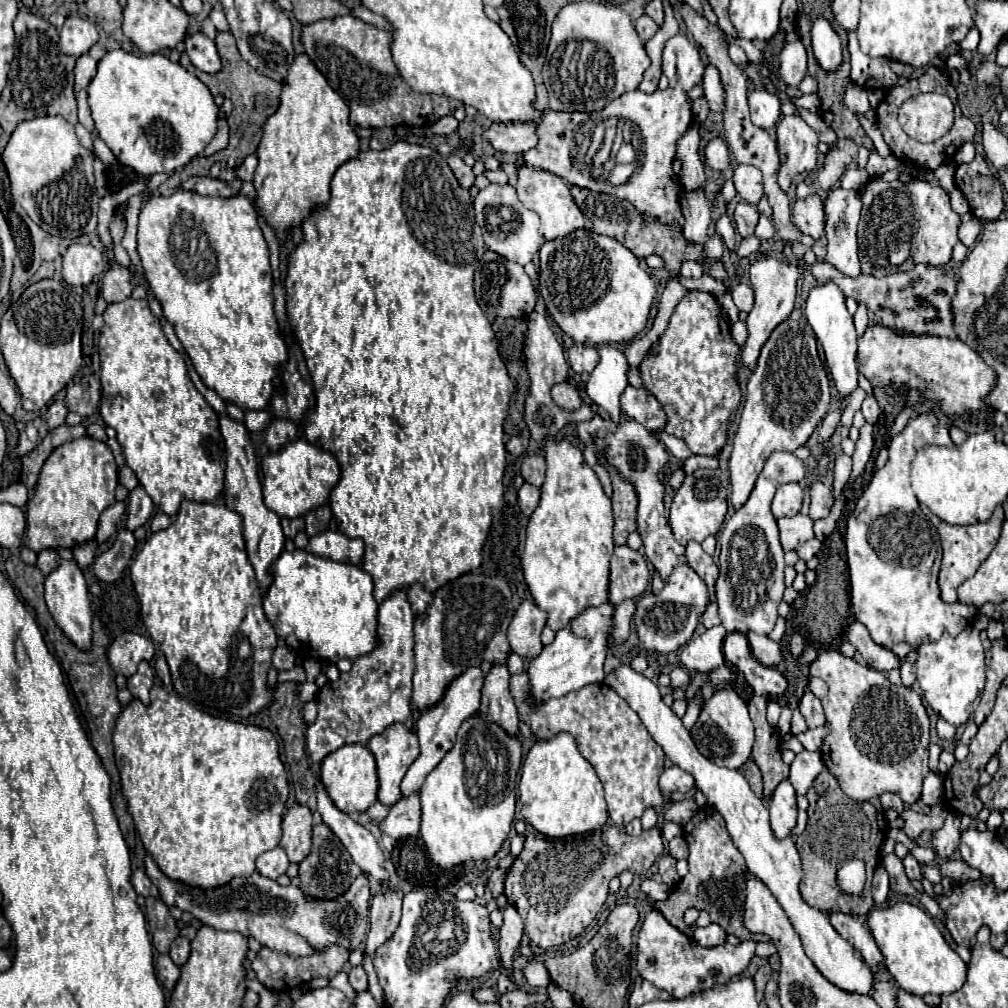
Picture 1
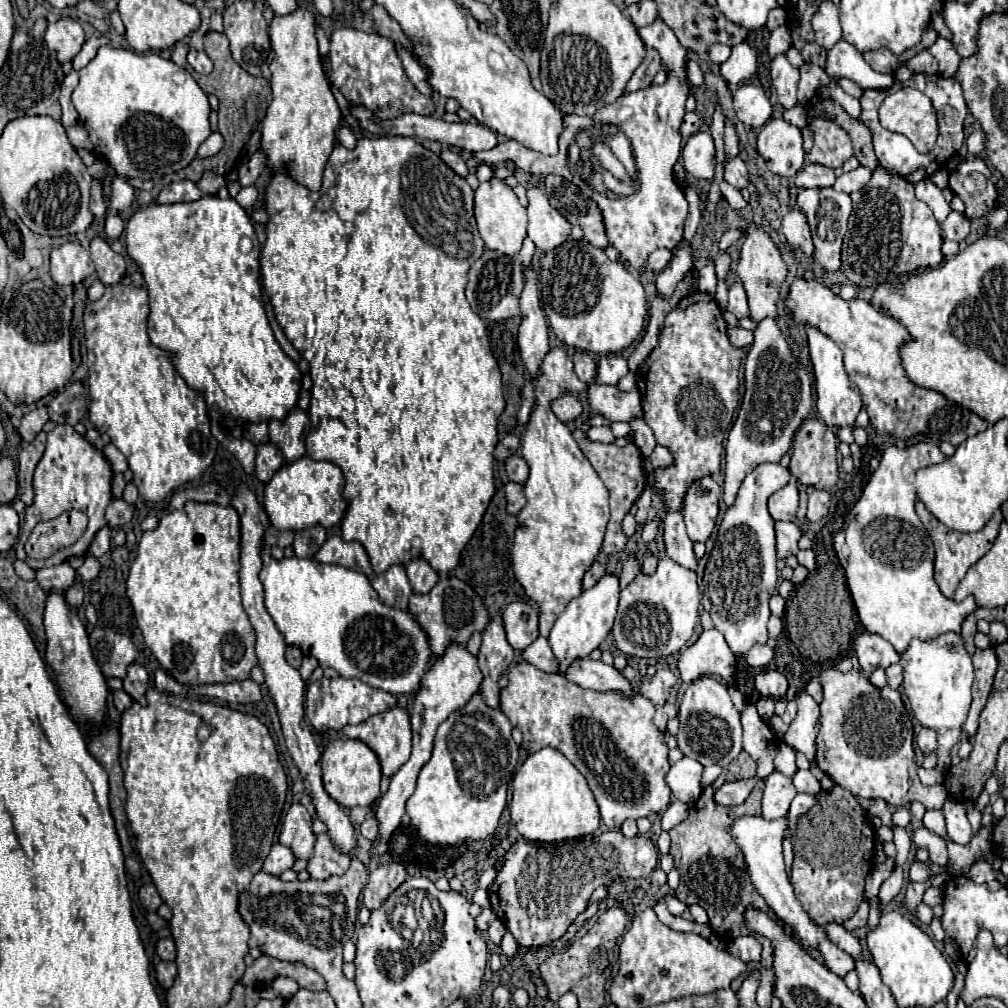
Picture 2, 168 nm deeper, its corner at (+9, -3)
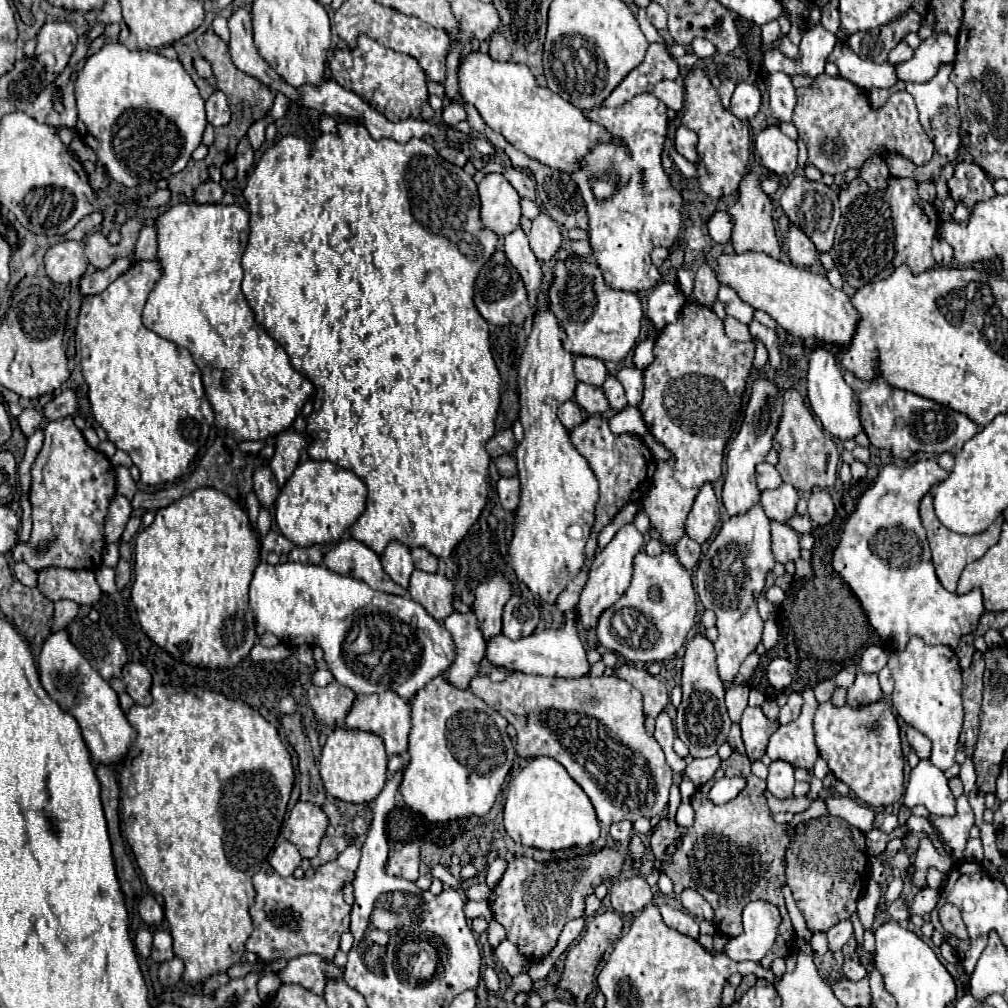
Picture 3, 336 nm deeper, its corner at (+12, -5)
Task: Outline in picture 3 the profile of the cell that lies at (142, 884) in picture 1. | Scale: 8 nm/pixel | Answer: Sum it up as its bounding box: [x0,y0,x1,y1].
[139,894,165,924]

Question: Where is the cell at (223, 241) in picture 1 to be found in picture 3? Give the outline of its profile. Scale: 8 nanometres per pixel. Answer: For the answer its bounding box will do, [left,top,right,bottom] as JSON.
[143,204,315,442]

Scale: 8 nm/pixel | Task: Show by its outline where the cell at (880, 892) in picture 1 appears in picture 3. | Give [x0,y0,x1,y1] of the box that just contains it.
[827,920,853,952]

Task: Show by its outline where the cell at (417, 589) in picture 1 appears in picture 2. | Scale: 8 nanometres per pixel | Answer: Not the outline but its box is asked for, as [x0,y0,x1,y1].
[406,558,438,594]

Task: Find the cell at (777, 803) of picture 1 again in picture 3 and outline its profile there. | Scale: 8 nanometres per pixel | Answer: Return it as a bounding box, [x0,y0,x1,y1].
[767,760,795,798]

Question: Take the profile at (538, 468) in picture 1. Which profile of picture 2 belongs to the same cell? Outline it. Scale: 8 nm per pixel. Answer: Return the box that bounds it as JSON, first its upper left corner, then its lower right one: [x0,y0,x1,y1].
[506,454,528,484]

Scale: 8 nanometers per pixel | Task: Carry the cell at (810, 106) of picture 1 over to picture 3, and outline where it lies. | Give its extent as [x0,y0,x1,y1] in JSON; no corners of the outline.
[729,82,761,120]

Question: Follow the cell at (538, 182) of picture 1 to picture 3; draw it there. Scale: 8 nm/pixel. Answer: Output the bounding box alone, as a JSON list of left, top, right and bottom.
[529,214,561,262]

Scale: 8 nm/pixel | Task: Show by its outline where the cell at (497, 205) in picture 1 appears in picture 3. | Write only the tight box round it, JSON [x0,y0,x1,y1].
[479,174,521,238]

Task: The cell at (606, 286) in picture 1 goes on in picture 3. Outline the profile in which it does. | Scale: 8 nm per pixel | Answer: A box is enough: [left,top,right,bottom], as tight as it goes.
[549,262,643,362]

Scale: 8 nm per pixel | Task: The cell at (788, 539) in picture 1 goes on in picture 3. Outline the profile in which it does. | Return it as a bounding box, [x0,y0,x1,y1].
[771,522,799,564]

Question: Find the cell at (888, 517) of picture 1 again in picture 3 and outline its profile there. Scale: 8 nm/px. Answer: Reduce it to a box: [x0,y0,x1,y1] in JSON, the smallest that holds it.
[833,460,985,650]

